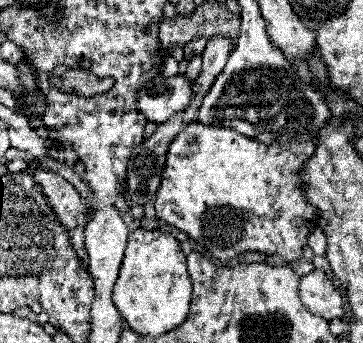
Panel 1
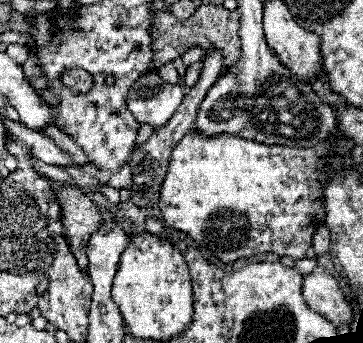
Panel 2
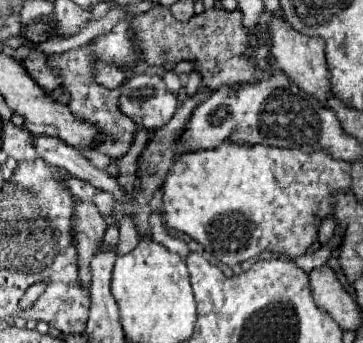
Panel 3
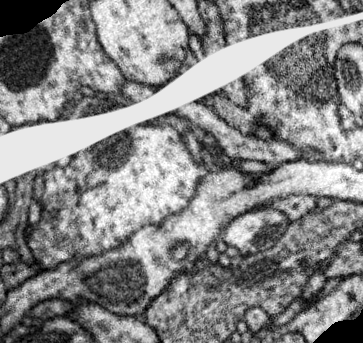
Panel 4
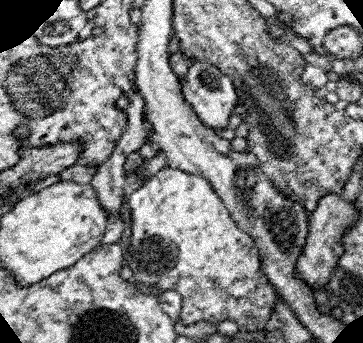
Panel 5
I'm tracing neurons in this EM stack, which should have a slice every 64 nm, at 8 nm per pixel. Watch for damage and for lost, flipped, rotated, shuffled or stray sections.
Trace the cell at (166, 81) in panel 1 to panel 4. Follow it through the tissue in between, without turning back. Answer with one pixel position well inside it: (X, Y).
(255, 232)

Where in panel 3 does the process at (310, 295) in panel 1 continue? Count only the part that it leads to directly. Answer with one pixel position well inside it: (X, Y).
(329, 295)

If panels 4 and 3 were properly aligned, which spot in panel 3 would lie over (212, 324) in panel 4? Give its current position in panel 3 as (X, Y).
(224, 30)

